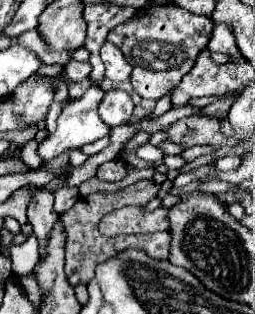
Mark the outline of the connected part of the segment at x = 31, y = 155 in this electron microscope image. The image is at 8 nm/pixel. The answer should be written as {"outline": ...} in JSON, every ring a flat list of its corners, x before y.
{"outline":[[35,139,31,140,31,142,28,142,22,152,21,152,21,158,25,164,28,165,28,163,42,163,42,159,37,155,37,142,35,142]]}

